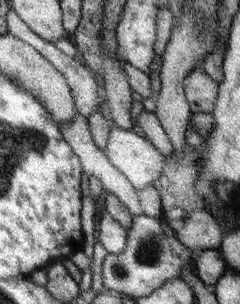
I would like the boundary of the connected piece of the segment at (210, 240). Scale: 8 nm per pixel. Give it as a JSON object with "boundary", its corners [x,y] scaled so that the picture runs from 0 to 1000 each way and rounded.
{"boundary":[[[871,691],[804,694],[767,714],[763,747],[725,763],[729,783],[808,839],[863,819],[908,819],[933,776],[913,727]]]}

